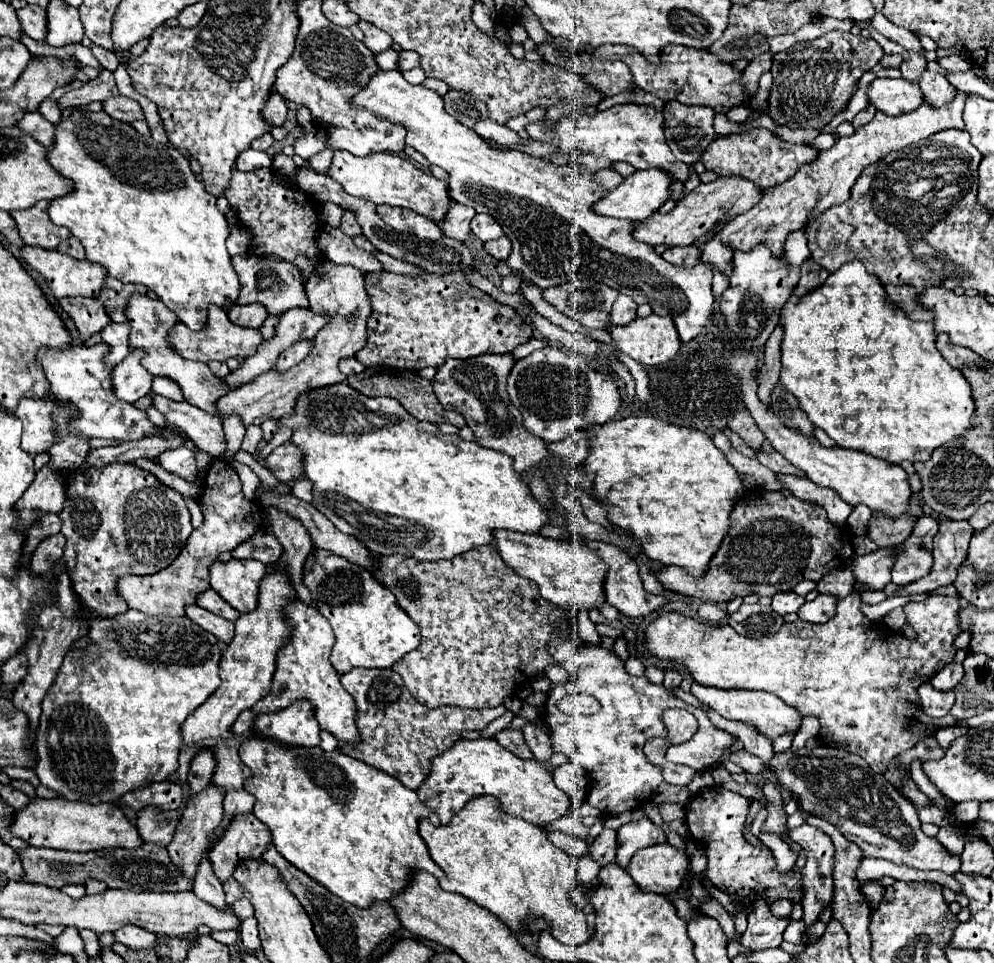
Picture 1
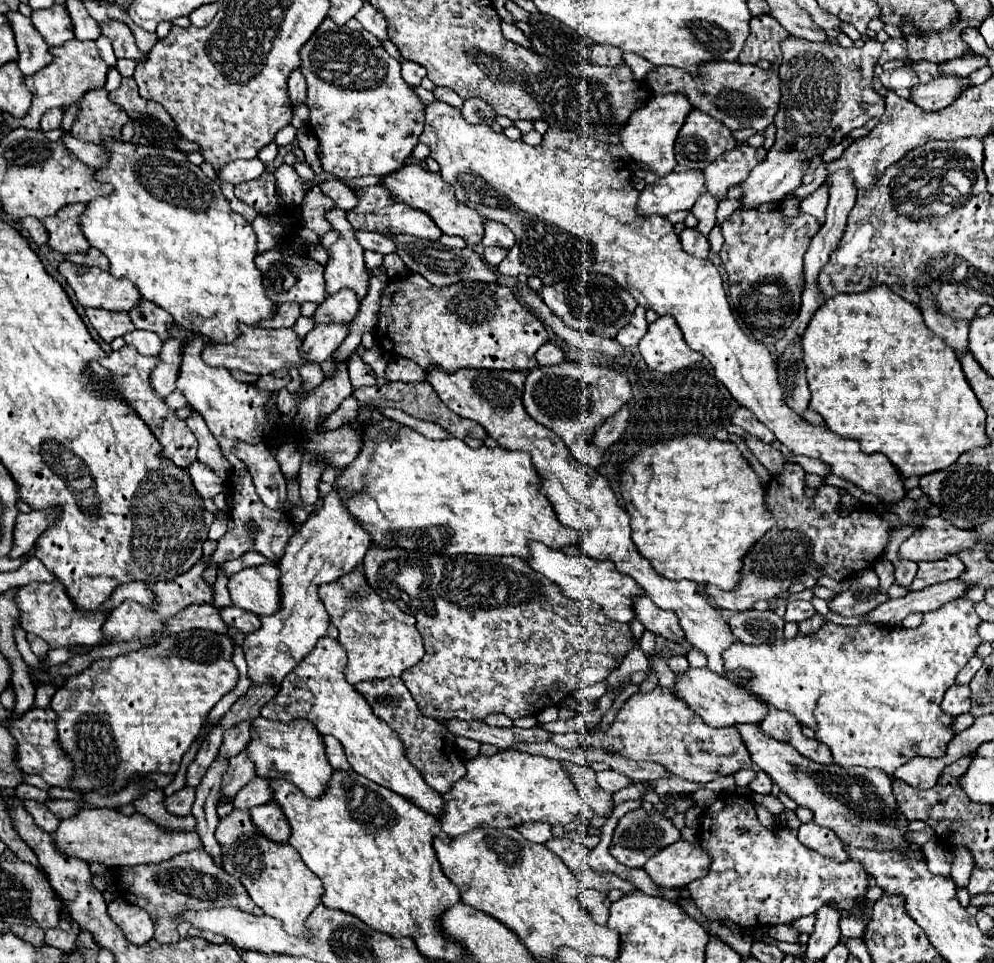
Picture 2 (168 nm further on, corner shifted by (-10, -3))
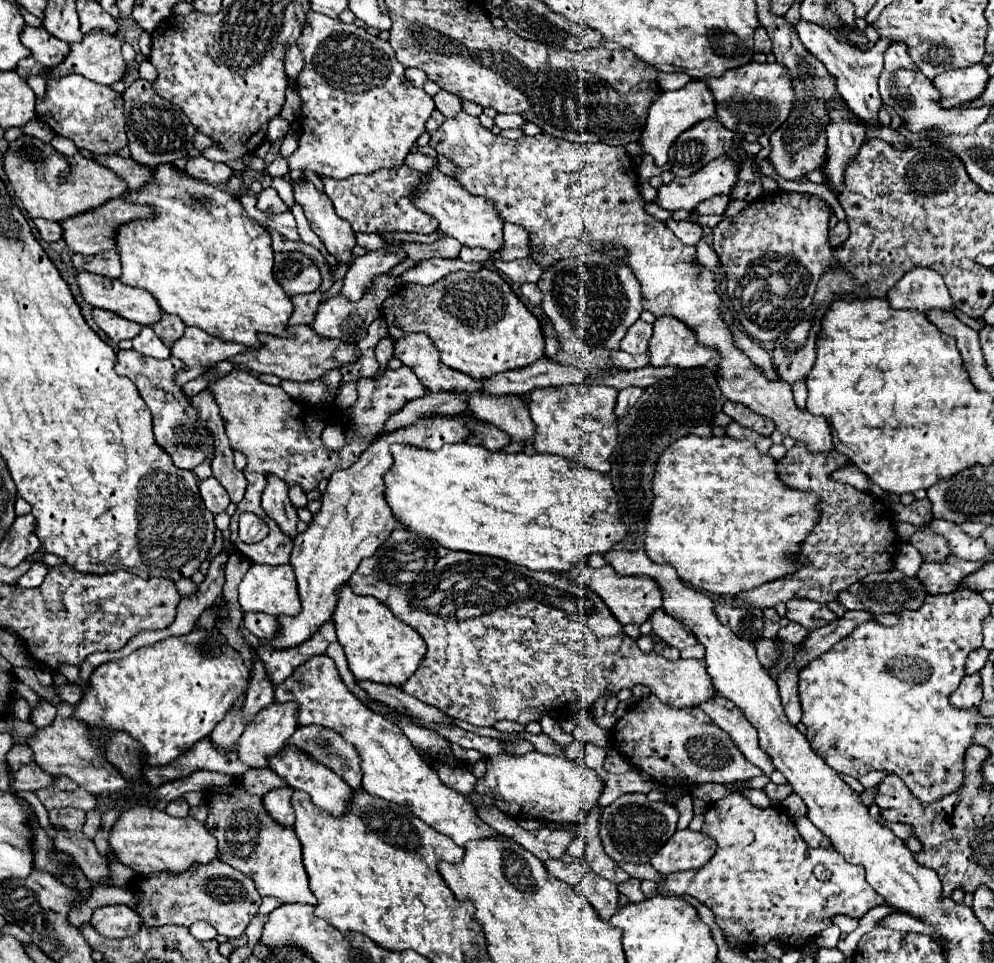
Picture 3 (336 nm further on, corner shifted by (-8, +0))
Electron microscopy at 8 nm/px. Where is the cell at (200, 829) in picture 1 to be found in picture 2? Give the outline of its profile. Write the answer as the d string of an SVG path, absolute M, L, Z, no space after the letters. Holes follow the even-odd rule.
M247 749L235 757L229 759L229 769L223 775L223 785L221 785L221 793L223 793L223 801L231 801L237 791L247 785L251 779L255 777L255 763L249 759Z

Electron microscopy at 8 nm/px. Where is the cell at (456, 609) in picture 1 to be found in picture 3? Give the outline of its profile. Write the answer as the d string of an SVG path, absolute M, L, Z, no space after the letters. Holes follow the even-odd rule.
M395 528L393 534L385 540L385 546L381 546L381 550L377 550L377 554L373 558L367 558L365 562L361 562L361 566L357 568L357 572L353 574L353 578L349 580L349 586L353 588L355 594L363 594L363 596L377 596L379 602L387 604L391 608L391 612L403 620L405 624L413 626L419 636L425 640L427 644L427 654L421 660L419 668L415 670L415 674L401 686L409 696L419 698L425 704L437 706L441 712L445 712L447 716L453 716L457 720L465 720L473 726L493 726L493 722L497 720L513 720L519 724L527 724L531 720L541 720L543 716L551 716L557 722L567 720L575 710L581 708L591 708L593 702L603 694L603 692L613 692L617 694L621 688L633 688L635 684L647 684L651 688L651 692L665 704L673 706L673 708L697 708L703 702L715 700L717 690L713 686L713 680L707 674L707 666L705 660L677 660L671 662L667 658L663 658L661 654L645 654L639 650L637 642L633 638L629 638L623 632L623 626L613 618L613 614L609 614L609 608L605 606L605 602L601 602L601 598L597 598L597 594L593 594L593 590L585 590L585 586L577 586L577 582L569 582L565 576L555 574L555 572L535 572L529 570L525 566L517 566L511 562L505 562L501 558L489 558L489 556L479 556L479 554L465 554L465 552L455 552L455 550L445 550L443 546L437 546L435 542L429 542L427 538L421 538L417 534L409 534L409 530L401 530Z

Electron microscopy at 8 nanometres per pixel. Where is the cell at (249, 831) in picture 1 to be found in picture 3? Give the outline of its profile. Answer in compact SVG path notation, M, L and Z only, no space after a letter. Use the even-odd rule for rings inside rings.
M277 788L263 796L263 806L265 806L267 814L285 828L293 826L293 822L295 822L293 808L291 808L291 794L293 794L291 788Z

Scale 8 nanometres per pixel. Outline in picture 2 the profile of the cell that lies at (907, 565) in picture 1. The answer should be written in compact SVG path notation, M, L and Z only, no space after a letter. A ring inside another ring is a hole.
M951 555L941 561L921 561L919 571L911 583L911 591L921 591L935 583L957 579L963 573L963 561L957 555Z

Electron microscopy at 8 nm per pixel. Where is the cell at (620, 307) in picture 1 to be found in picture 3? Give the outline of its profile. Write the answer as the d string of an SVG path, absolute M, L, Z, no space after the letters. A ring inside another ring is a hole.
M637 320L625 334L625 338L621 340L621 350L629 352L629 354L643 354L647 352L647 342L653 334L653 328L651 324L643 322L643 320Z

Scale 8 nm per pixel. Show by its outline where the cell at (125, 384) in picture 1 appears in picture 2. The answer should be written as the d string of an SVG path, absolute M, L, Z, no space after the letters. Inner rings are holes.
M165 341L163 351L159 355L161 363L151 373L151 385L161 397L167 397L175 391L175 377L179 375L179 349L183 349L179 341Z

